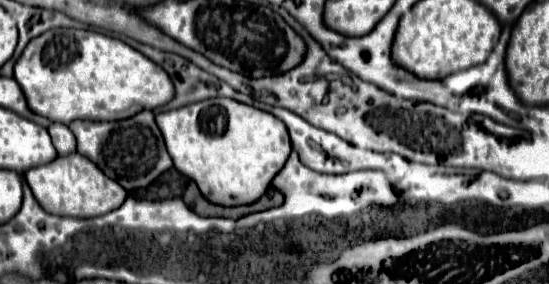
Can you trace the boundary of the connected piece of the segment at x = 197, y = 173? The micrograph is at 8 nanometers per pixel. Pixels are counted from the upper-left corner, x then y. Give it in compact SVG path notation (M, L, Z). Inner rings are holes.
M208 98L156 116L174 166L192 178L214 204L240 206L256 202L290 156L290 138L282 120L270 112L230 98Z

